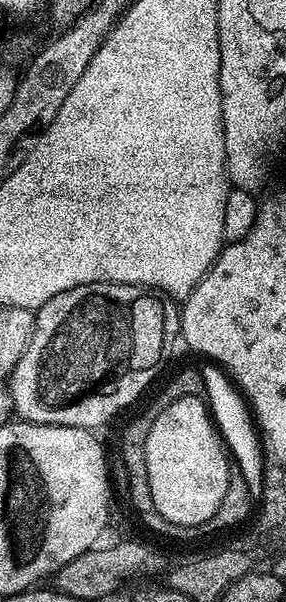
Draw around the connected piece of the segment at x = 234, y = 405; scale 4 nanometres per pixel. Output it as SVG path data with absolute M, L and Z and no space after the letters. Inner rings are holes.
M205 364L200 367L208 411L216 423L220 439L232 459L237 462L237 470L246 480L252 499L259 500L262 496L262 478L265 467L265 454L263 444L254 422L250 407L246 404L242 393L230 380L230 377L215 364Z

